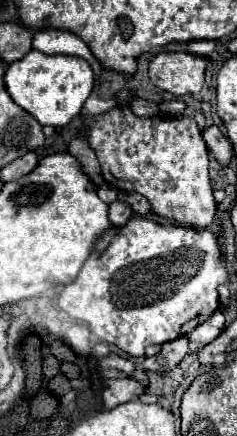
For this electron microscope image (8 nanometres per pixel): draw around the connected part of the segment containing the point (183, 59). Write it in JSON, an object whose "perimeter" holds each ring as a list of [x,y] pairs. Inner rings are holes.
{"perimeter":[[[162,51],[150,61],[150,79],[156,87],[174,95],[198,93],[204,85],[206,63],[206,57],[200,55]]]}

